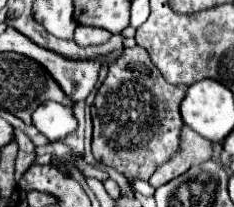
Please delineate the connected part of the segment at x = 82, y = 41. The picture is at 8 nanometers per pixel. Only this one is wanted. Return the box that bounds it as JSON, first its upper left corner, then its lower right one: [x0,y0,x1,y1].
[73,27,111,47]

